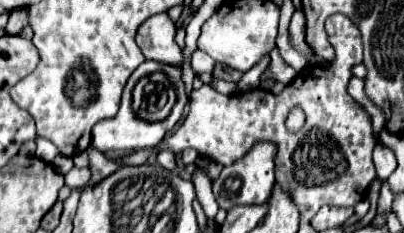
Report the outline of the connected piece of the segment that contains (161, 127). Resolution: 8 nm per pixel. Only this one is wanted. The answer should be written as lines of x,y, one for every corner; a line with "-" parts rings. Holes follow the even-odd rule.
145,61
139,69
135,69
135,73
129,77
125,89
123,89
123,97
121,97
121,105
119,105
119,113
107,121
99,121
99,125
95,125
93,129
93,137
91,137
91,145
101,151
101,153
107,153
107,151
119,151
119,153
127,153
127,151
135,151
135,149
147,149
147,147
153,147
157,145
167,131
173,129
173,125
181,119
181,113
183,113
183,107
185,107
185,85
181,81
181,67
175,69
175,67
169,67
169,65
159,65
155,61
-
155,71
161,71
169,77
169,81
175,85
175,93
177,93
177,101
171,109
171,113
167,115
167,119
159,121
159,123
147,123
147,121
141,121
135,117
135,113
131,111
131,91
133,87
137,85
137,81
145,75
151,75

